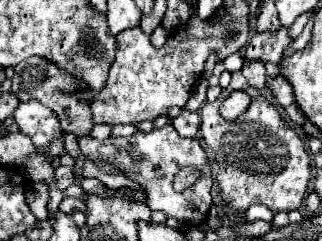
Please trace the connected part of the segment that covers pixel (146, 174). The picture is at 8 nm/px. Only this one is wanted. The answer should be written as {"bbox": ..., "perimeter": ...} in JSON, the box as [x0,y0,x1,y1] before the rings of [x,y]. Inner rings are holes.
{"bbox":[77,125,215,225],"perimeter":[[[165,125],[163,129],[155,129],[151,133],[135,133],[133,137],[109,137],[105,143],[99,143],[91,135],[77,137],[77,141],[79,141],[79,149],[87,159],[111,161],[117,167],[121,167],[125,173],[129,173],[131,179],[141,183],[147,189],[147,201],[153,211],[161,209],[167,217],[175,217],[177,221],[191,221],[191,225],[205,221],[213,201],[211,185],[213,185],[215,163],[209,159],[207,151],[201,147],[197,137],[183,139],[177,135],[173,125]],[[181,169],[203,171],[205,179],[197,179],[187,191],[175,193],[173,181],[177,171]]]}

